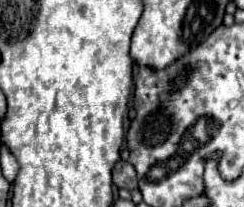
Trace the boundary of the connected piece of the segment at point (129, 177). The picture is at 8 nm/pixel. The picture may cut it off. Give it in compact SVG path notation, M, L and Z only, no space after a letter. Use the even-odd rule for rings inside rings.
M120 160L114 168L112 168L112 178L114 178L114 184L118 188L126 188L126 190L134 190L138 188L138 180L136 180L136 170L130 162L124 162Z

